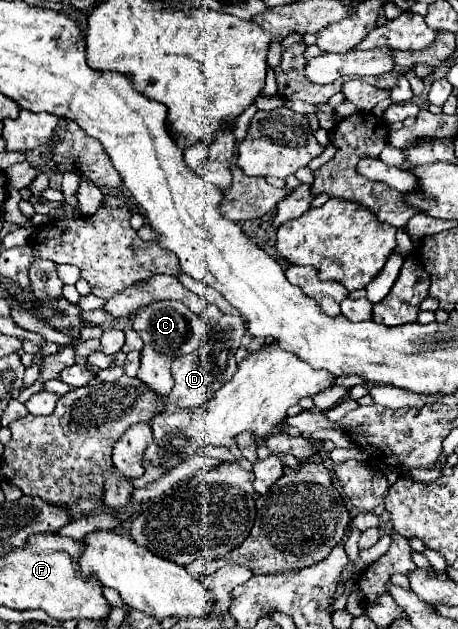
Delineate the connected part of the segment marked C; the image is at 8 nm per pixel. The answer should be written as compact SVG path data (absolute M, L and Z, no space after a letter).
M164 300L164 302L154 302L152 306L140 310L134 316L134 320L132 320L132 328L144 340L138 378L144 380L144 384L148 384L160 396L168 396L170 388L172 388L170 366L172 366L172 360L174 360L176 352L178 352L178 356L194 352L204 342L204 336L208 336L206 324L200 320L198 314L194 314L182 302L178 302L178 300Z

